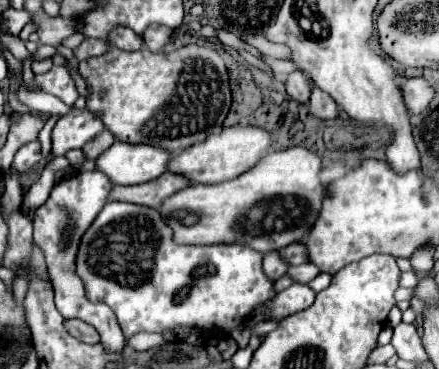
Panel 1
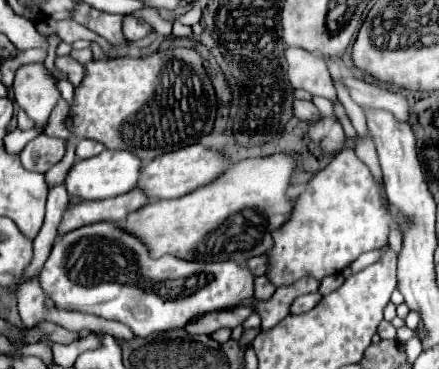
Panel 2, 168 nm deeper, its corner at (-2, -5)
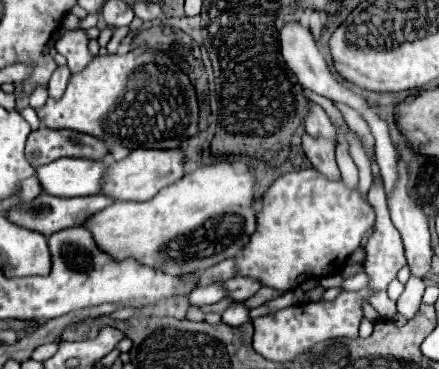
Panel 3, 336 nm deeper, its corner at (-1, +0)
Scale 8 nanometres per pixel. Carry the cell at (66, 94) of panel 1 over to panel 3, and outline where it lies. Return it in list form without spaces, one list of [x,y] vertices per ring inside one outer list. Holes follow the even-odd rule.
[[[82,28],[66,32],[56,42],[56,52],[66,58],[70,72],[80,72],[94,58],[88,50],[88,34]]]

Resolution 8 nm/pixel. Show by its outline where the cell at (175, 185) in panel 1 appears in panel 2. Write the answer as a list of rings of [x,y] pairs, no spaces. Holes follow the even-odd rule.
[[[133,189],[125,195],[117,195],[113,199],[101,199],[101,201],[83,201],[79,205],[73,205],[63,221],[59,223],[59,235],[91,225],[95,221],[123,221],[129,213],[139,211],[149,203],[149,195],[145,195],[141,189]]]

